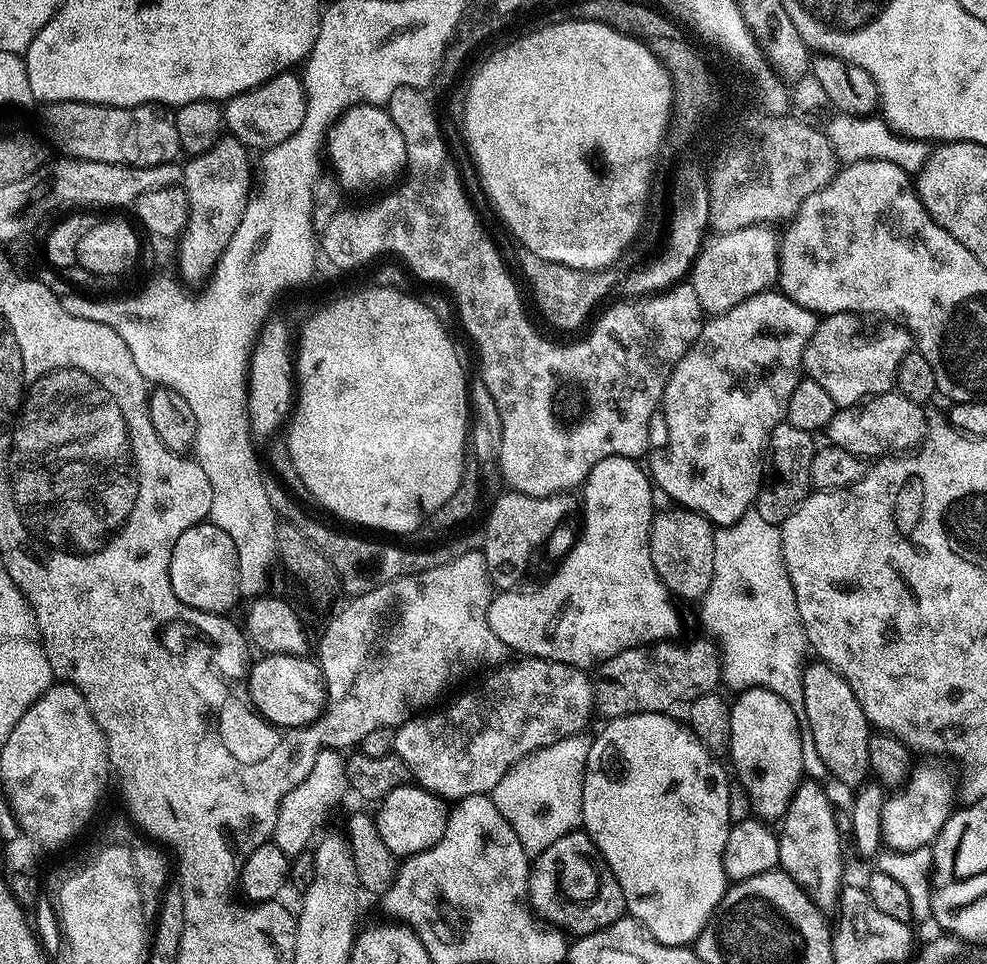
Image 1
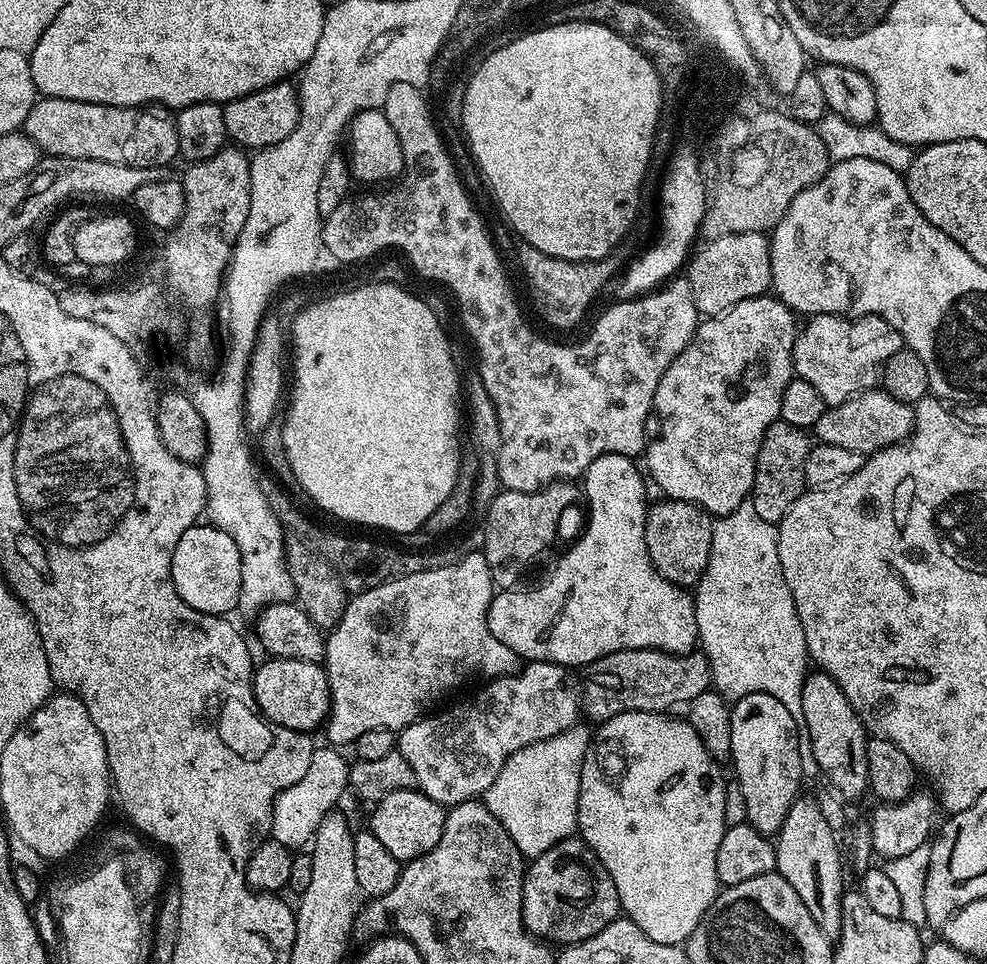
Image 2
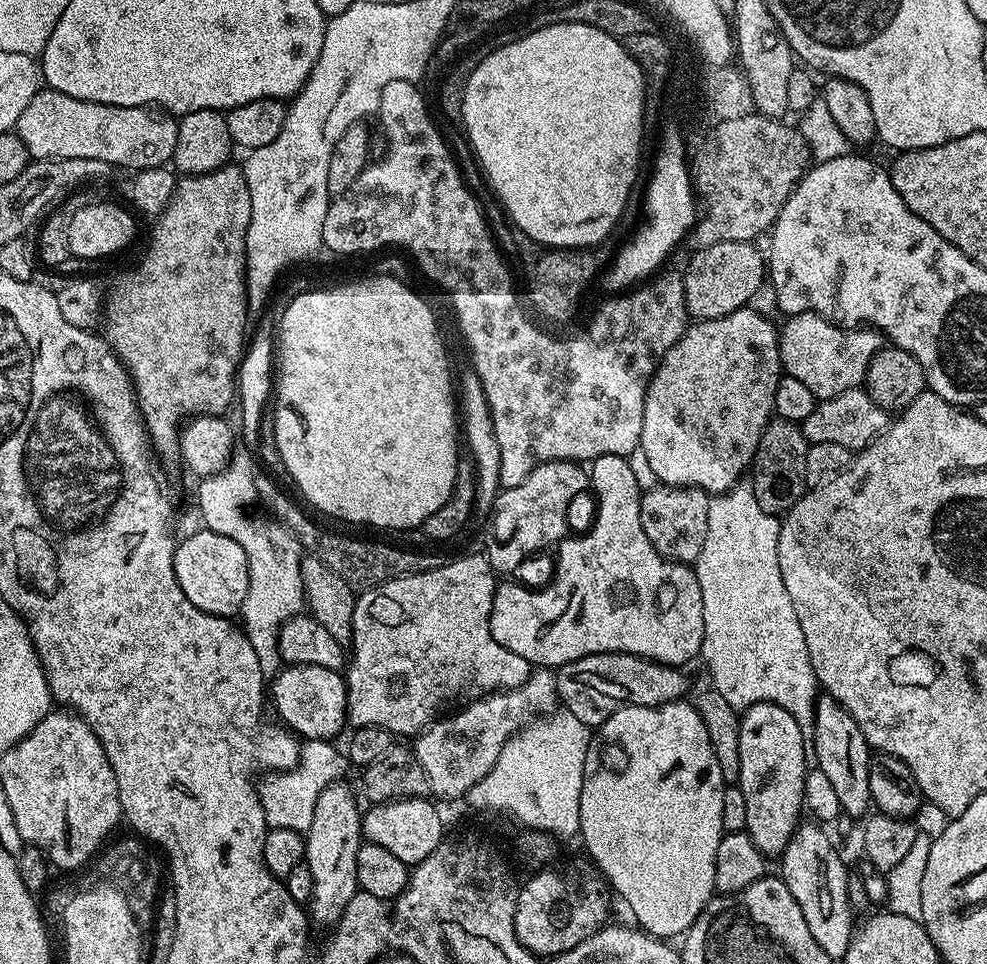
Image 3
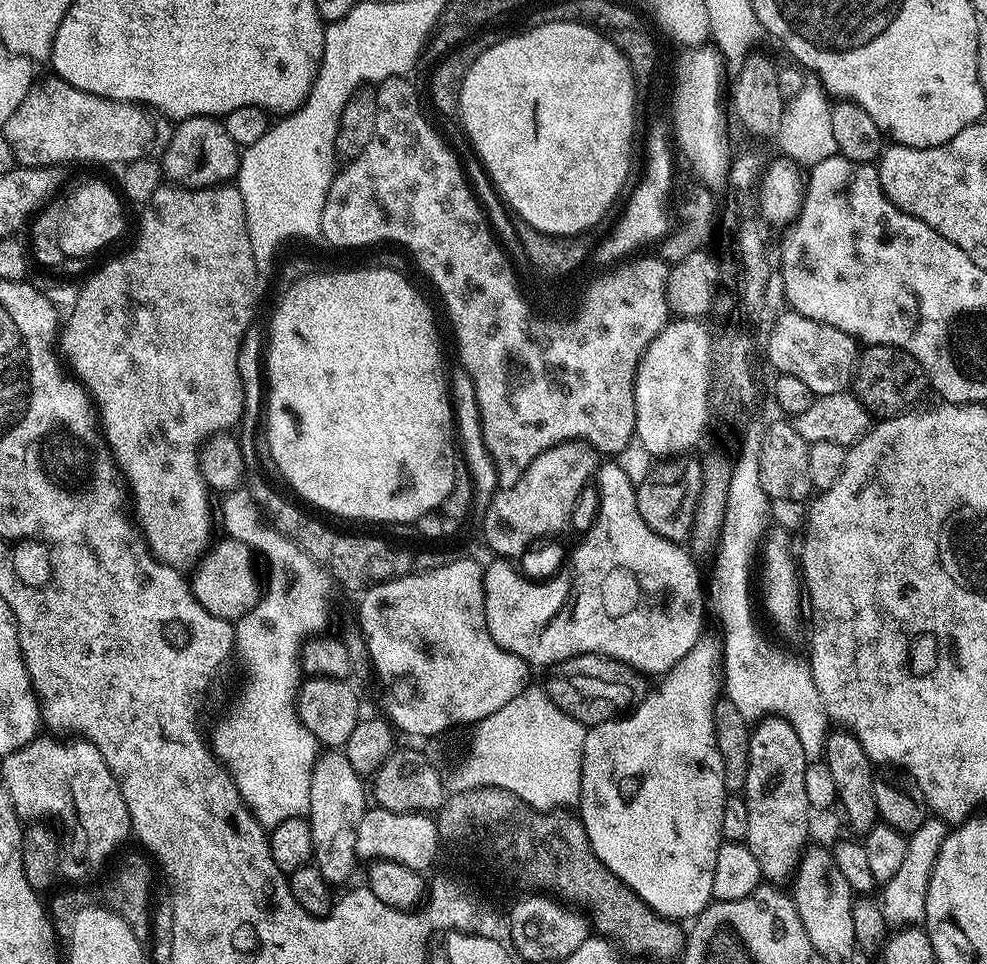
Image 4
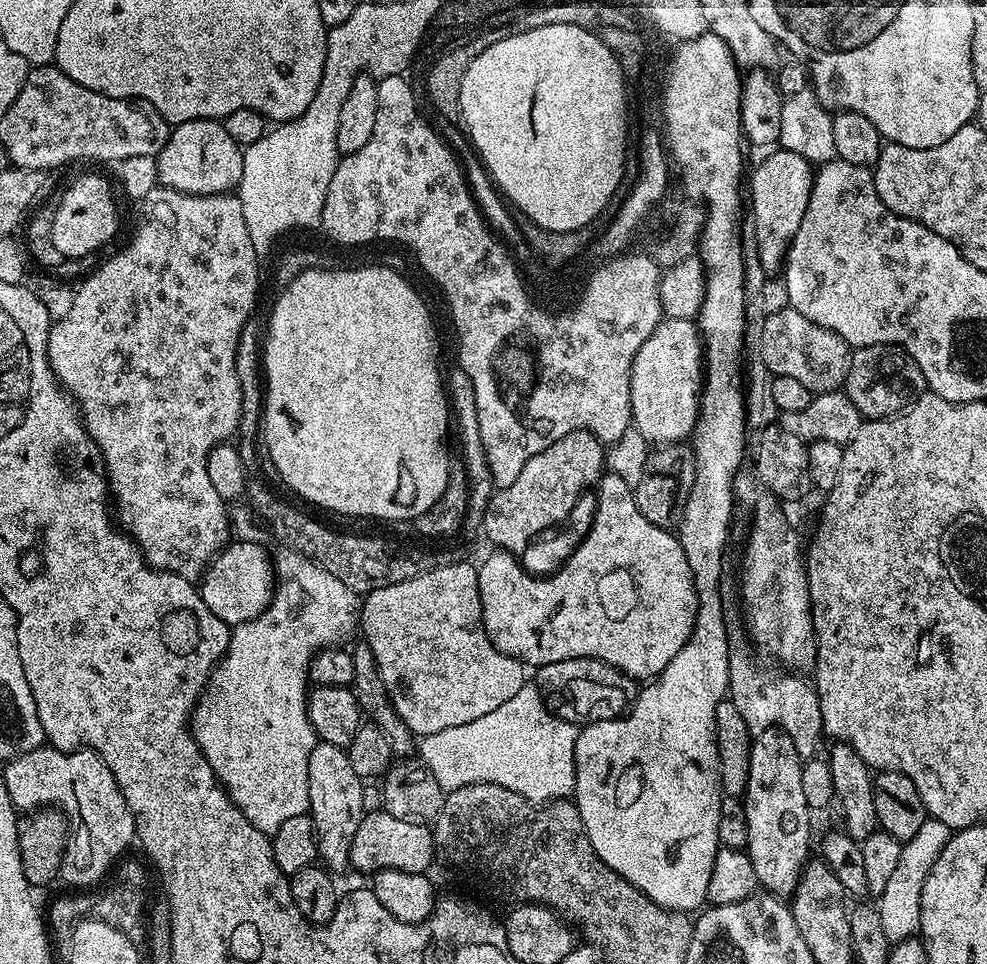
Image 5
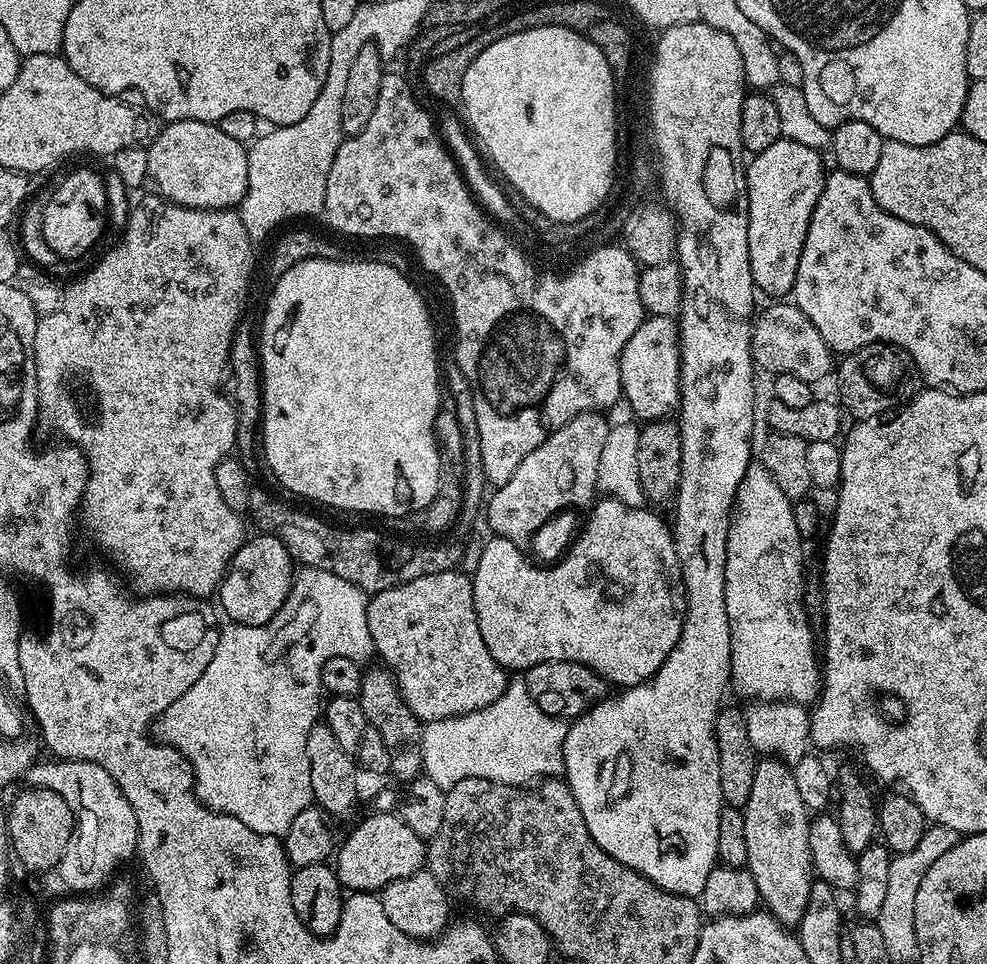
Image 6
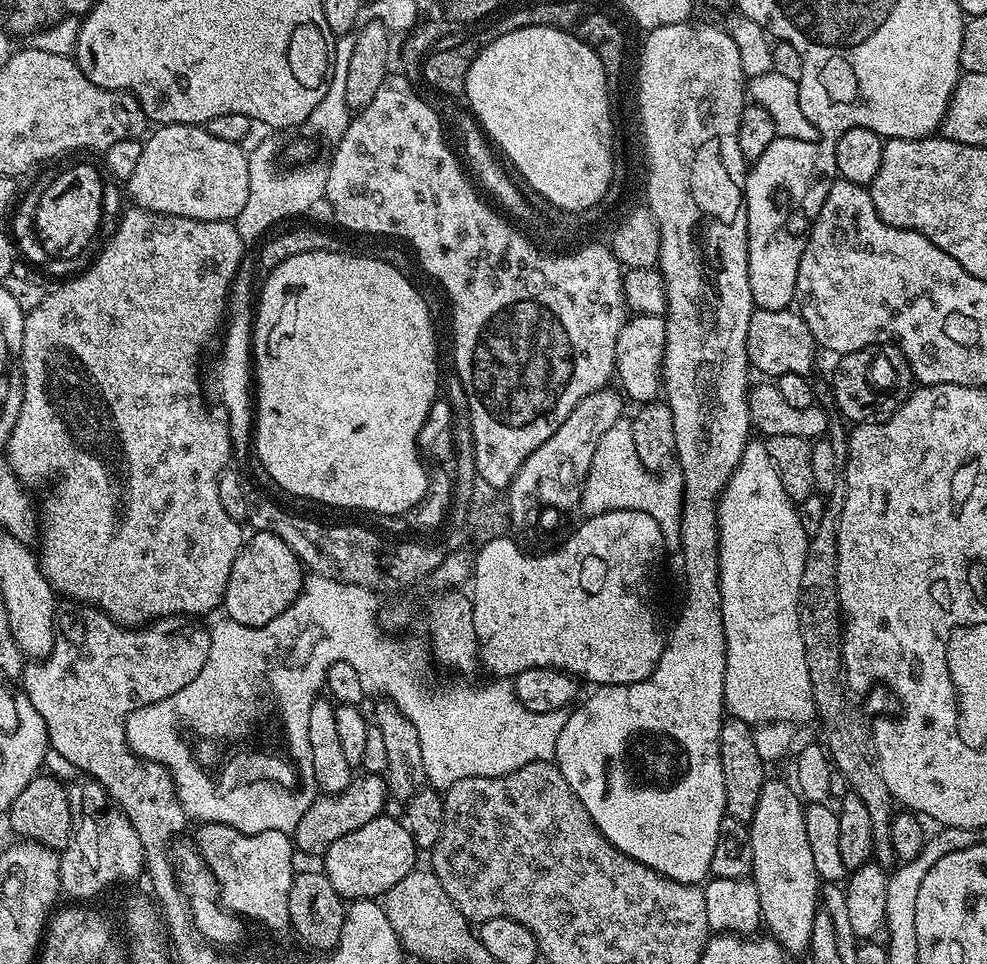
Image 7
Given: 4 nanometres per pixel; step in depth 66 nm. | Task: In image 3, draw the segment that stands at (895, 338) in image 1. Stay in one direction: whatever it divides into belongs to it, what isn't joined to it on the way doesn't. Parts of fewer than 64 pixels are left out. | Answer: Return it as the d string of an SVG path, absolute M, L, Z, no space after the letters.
M799 312L785 319L780 333L780 367L787 375L804 383L817 401L829 400L851 388L859 388L866 378L870 358L882 346L882 336L871 326L841 326L816 312Z

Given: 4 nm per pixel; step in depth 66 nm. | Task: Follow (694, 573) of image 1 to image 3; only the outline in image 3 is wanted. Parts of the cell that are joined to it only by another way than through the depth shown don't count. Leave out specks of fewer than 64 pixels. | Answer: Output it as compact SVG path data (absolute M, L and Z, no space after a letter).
M657 483L640 497L640 528L646 532L651 545L660 556L675 563L695 563L706 538L709 493L700 488L676 488L672 484Z

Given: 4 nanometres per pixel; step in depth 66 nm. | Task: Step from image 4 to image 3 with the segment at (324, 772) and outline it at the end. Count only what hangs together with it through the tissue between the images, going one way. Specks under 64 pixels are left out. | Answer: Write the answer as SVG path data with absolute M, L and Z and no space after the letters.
M337 782L318 794L318 806L314 806L314 822L310 822L304 840L303 863L308 865L310 878L314 878L314 890L310 901L310 920L313 925L335 926L343 918L350 898L358 891L358 850L362 843L362 808L356 805L350 789L344 782Z

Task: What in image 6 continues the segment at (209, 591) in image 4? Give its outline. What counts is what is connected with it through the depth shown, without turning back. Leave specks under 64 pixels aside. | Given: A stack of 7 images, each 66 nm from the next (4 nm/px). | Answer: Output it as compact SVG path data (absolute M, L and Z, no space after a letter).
M256 534L256 537L245 539L244 544L234 554L234 558L228 563L228 573L220 583L218 597L220 604L224 607L227 618L233 624L245 624L246 626L262 626L282 610L286 598L292 589L294 579L294 561L286 550L284 543L277 536L267 534Z

